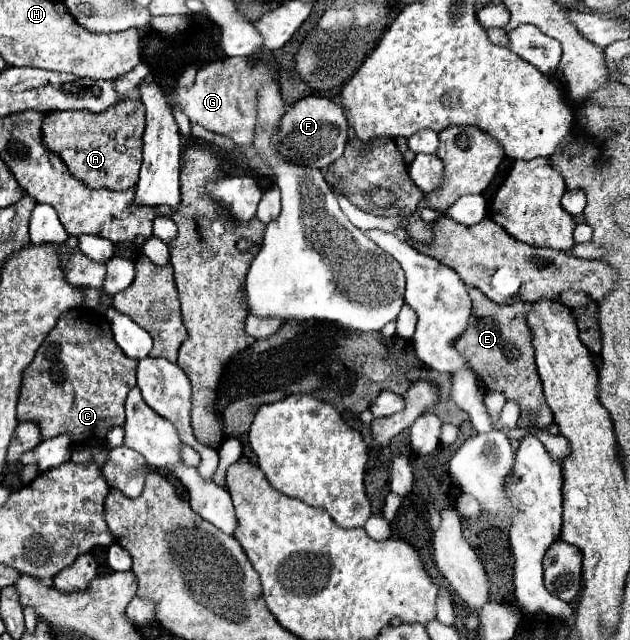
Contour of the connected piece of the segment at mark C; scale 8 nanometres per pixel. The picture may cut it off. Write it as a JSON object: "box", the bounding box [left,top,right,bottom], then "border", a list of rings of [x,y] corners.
{"box":[17,307,137,447],"border":[[[79,307],[63,313],[51,333],[45,337],[37,349],[35,359],[23,371],[19,401],[17,401],[17,419],[33,421],[41,429],[41,441],[51,439],[53,435],[69,435],[71,441],[83,443],[87,447],[97,447],[107,441],[107,433],[113,427],[125,423],[125,397],[135,387],[135,369],[137,361],[129,359],[121,347],[115,343],[109,321],[103,313]]]}

